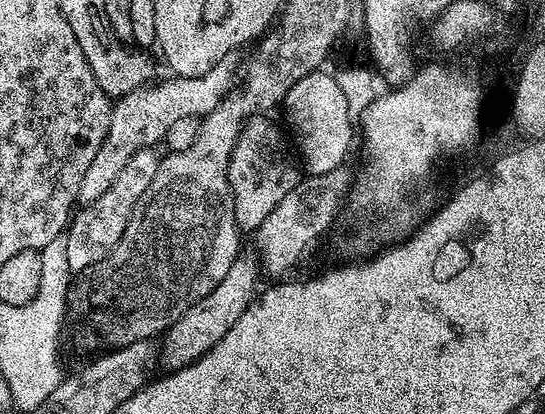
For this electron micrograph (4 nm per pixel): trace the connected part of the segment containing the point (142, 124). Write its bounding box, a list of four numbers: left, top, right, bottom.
[78,57,237,204]

